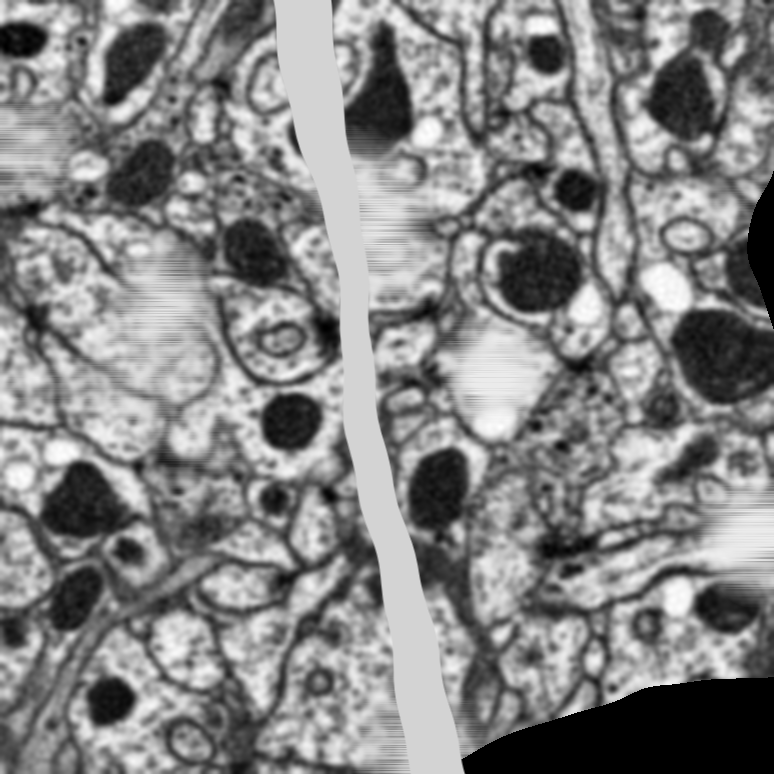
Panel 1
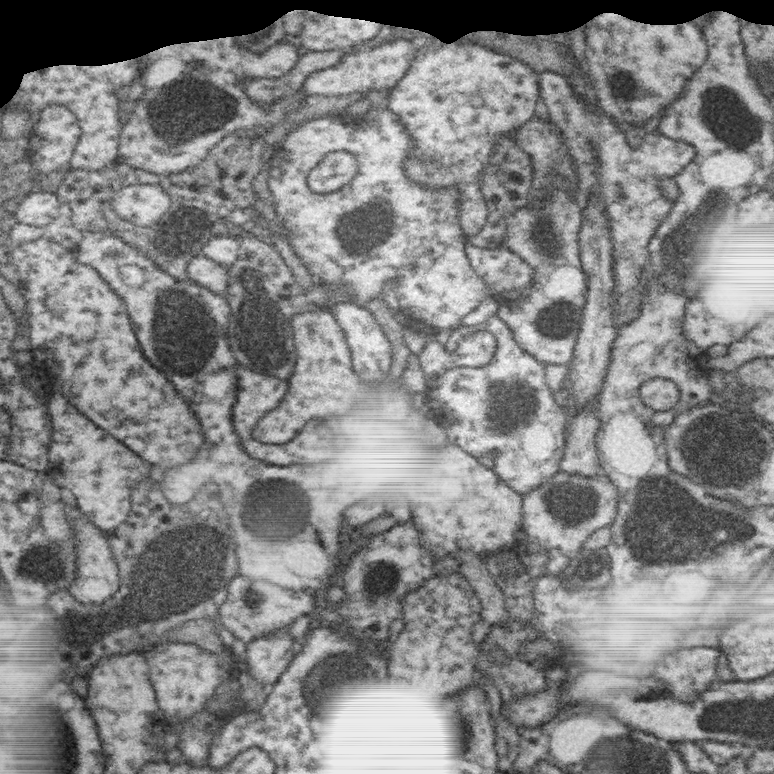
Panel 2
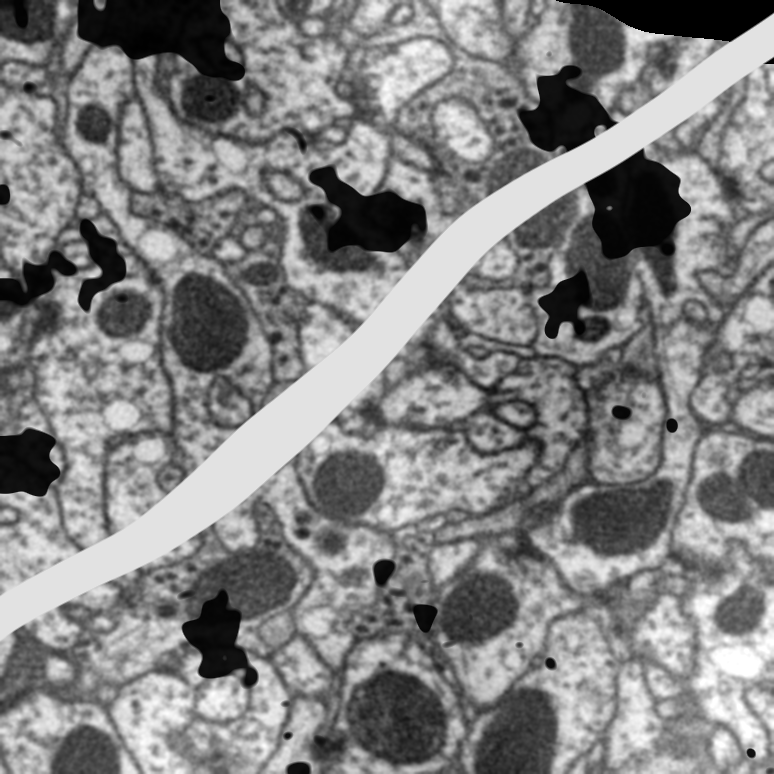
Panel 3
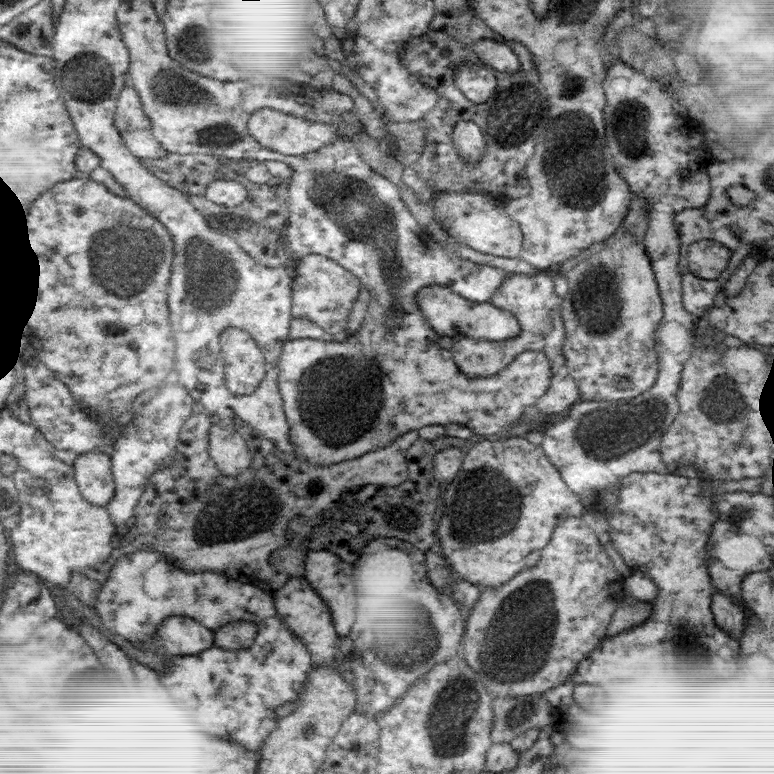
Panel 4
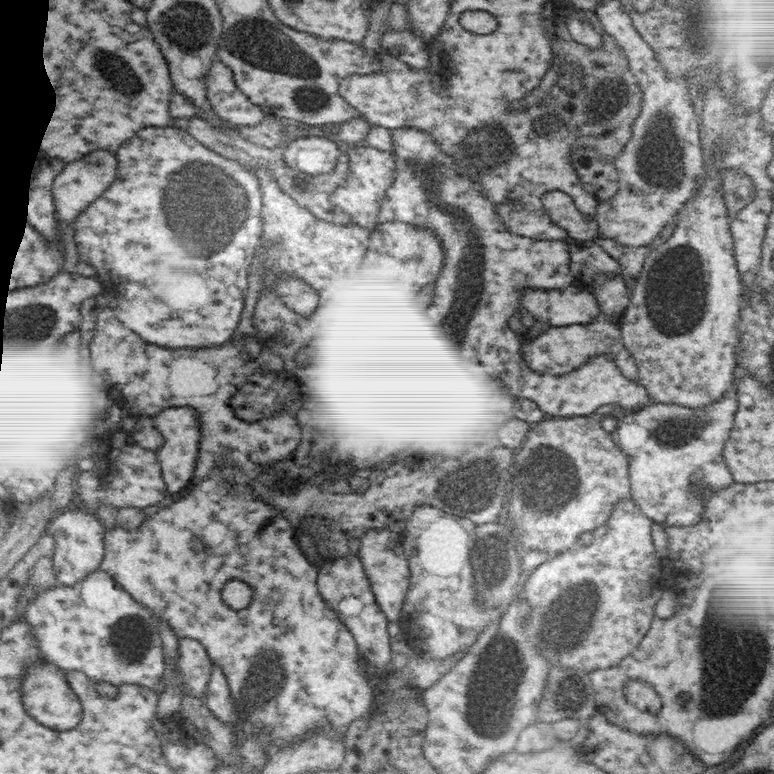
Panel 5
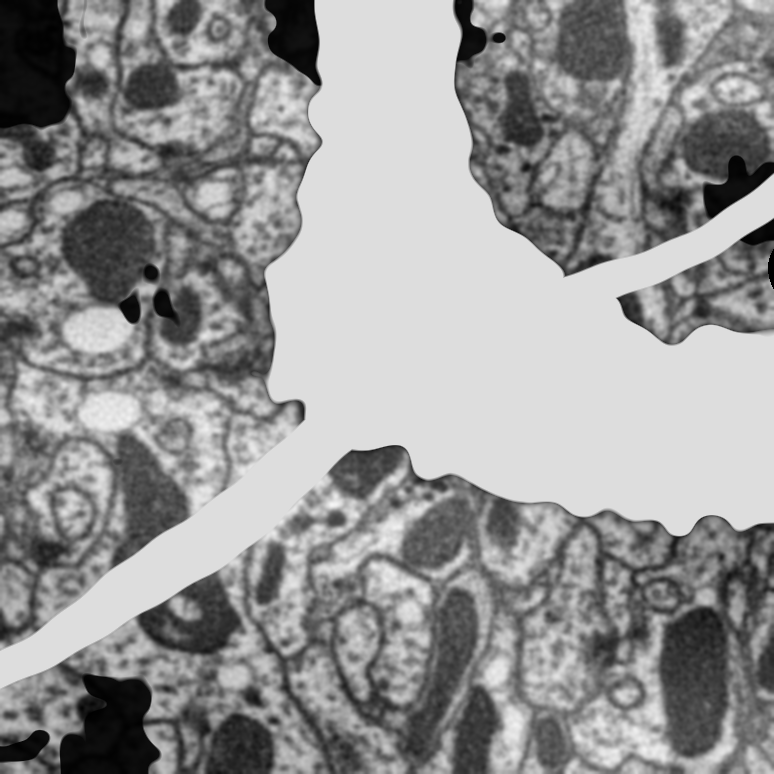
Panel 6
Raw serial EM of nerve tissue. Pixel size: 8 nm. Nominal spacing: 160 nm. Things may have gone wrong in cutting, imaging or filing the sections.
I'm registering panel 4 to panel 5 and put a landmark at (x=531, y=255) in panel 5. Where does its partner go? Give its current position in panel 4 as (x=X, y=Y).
(x=455, y=273)

